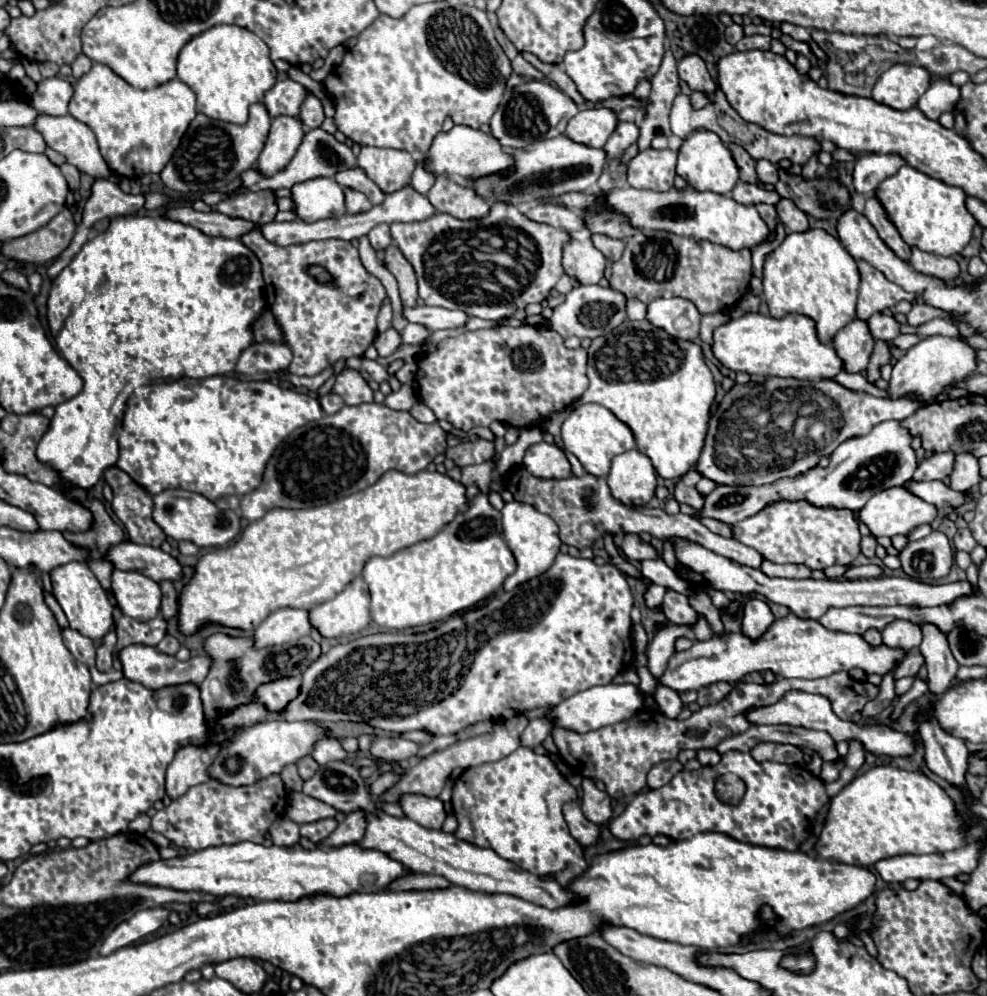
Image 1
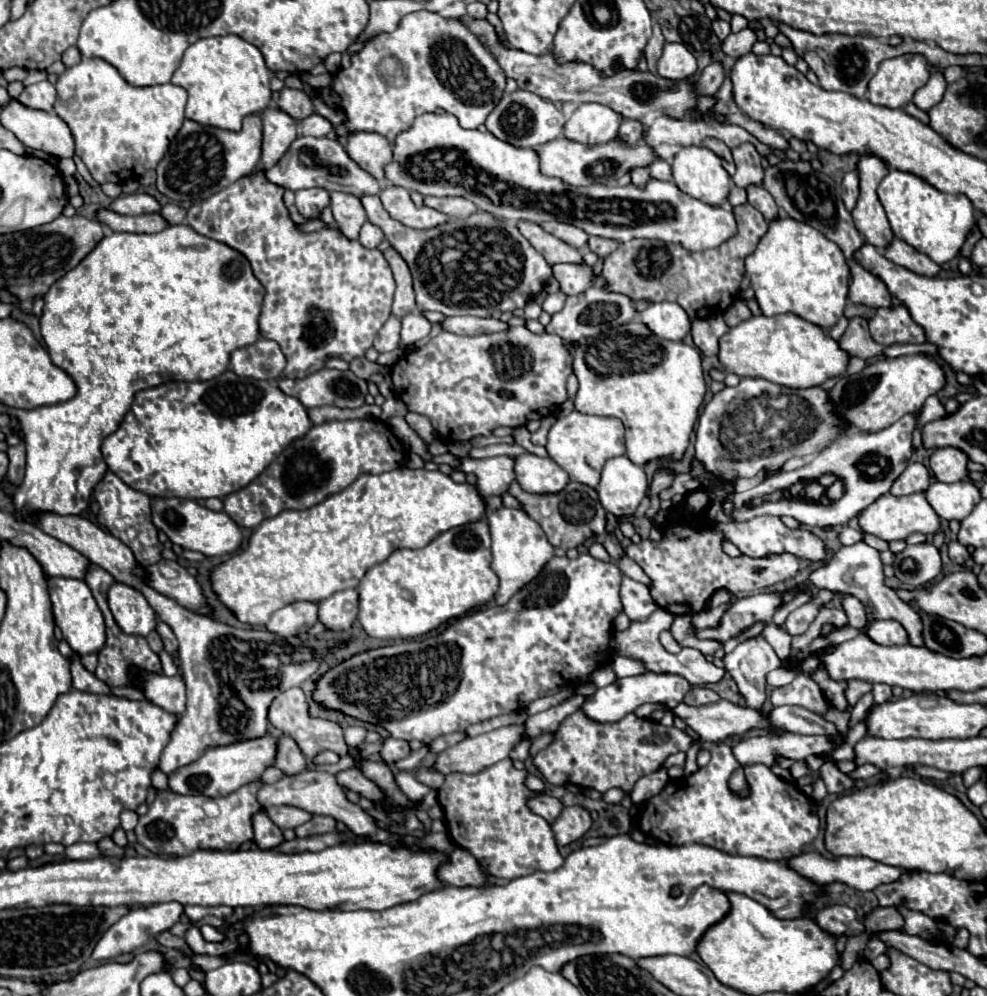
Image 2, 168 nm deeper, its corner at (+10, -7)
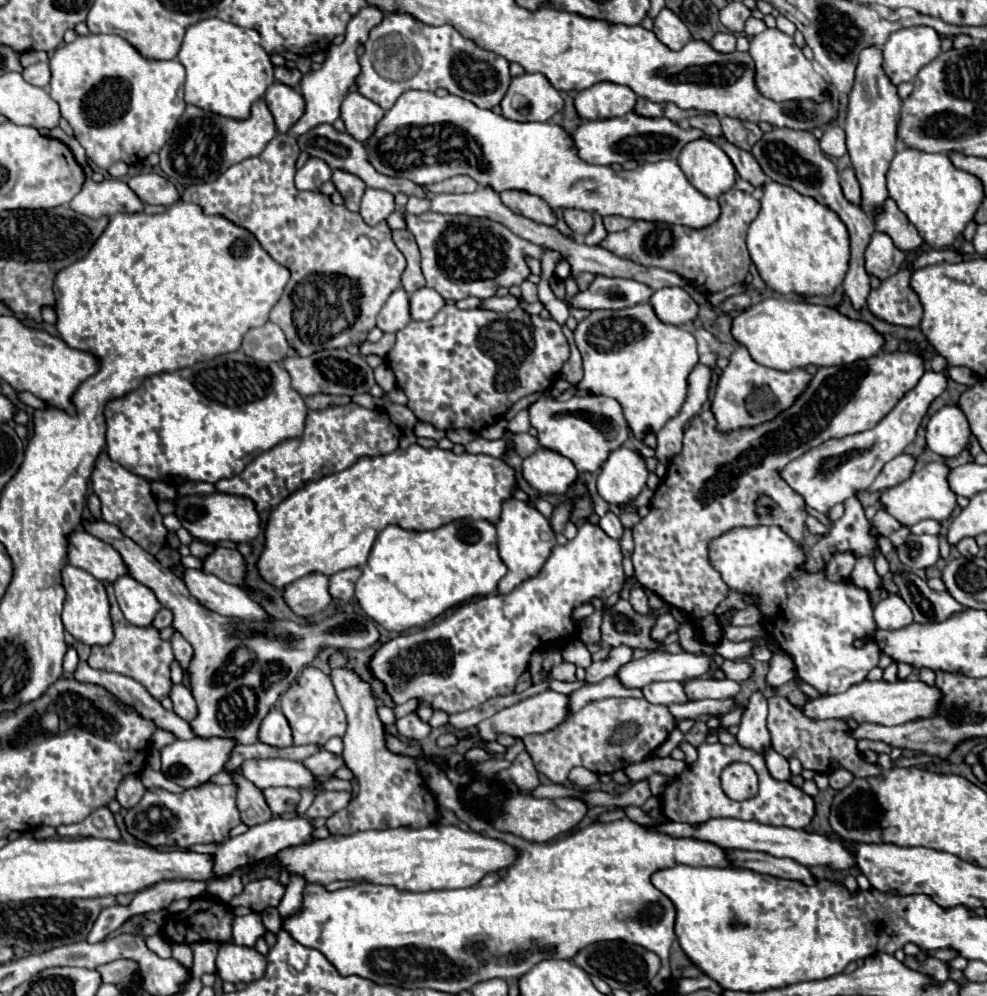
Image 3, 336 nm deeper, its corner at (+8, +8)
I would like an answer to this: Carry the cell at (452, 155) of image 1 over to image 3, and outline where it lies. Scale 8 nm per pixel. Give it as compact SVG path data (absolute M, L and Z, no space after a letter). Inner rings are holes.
M408 90L404 92L390 112L378 122L374 134L362 142L368 154L368 162L376 172L394 178L408 178L416 184L430 186L446 178L466 174L480 186L492 186L496 192L524 190L544 198L554 210L556 208L580 208L586 212L598 212L600 216L624 216L630 220L650 220L682 224L688 228L704 228L716 222L720 206L716 200L700 194L684 176L674 160L660 160L654 164L642 164L634 170L614 172L610 166L596 166L580 160L572 136L558 124L550 122L514 122L492 110L478 108L470 100L454 94L438 98L434 92Z

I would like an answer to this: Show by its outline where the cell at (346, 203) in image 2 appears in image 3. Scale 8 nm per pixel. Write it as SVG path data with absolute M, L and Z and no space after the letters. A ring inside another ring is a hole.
M334 170L332 172L332 182L334 182L336 190L344 196L346 208L352 210L352 212L358 212L362 194L366 190L364 180L360 180L356 174L350 174L350 172L344 172L344 170Z

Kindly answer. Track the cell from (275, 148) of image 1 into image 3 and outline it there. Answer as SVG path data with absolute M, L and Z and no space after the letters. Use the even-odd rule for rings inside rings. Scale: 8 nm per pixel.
M274 82L266 90L264 100L266 100L270 112L274 114L278 132L288 132L300 120L300 116L304 114L302 94L296 92L296 88L286 86L282 82Z

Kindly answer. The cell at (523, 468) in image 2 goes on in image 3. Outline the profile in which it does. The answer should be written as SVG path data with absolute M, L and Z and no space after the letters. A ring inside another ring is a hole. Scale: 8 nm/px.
M538 448L532 456L524 458L522 476L540 494L564 496L580 474L576 466L562 454Z

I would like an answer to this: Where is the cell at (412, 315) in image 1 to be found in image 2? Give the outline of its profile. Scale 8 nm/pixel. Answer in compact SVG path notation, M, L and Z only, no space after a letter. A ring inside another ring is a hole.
M446 317L442 323L442 329L456 333L456 335L480 335L480 333L498 333L508 329L506 323L498 319L480 319L480 317Z

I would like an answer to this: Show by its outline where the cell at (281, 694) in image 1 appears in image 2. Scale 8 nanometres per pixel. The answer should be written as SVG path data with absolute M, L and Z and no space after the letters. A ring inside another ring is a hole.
M292 687L290 691L284 691L274 699L274 703L270 705L270 711L268 711L268 723L272 727L280 729L282 733L288 733L298 743L298 747L302 749L302 753L308 759L312 759L314 755L318 755L324 749L330 749L330 751L334 751L338 755L346 755L348 753L348 745L344 743L340 725L324 721L324 719L314 719L314 717L308 715L306 695L304 695L304 691L300 687Z

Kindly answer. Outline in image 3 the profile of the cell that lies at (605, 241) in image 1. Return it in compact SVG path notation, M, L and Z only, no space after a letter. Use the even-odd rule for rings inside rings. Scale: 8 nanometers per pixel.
M606 216L604 218L604 226L608 232L620 232L624 228L628 228L630 220L628 218L622 218L622 216Z

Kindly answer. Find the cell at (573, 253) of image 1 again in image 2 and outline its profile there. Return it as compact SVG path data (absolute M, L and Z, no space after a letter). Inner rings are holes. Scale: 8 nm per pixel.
M520 221L518 229L544 255L544 259L550 265L554 265L554 263L584 263L582 253L576 247L570 247L562 239L546 233L540 225L530 223L530 221Z

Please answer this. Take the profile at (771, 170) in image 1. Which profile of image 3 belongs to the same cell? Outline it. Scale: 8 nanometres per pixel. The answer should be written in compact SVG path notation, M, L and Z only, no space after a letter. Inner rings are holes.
M722 116L720 124L722 124L722 134L738 148L750 150L752 144L756 144L762 138L762 130L754 122Z

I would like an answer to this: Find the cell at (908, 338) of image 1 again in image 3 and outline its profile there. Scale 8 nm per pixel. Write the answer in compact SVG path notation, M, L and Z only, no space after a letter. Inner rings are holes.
M774 128L770 132L764 132L764 136L752 146L752 156L758 160L760 168L764 170L764 174L770 180L792 186L800 194L816 198L820 204L826 204L828 208L832 208L840 216L840 220L848 226L852 256L850 256L850 268L846 272L846 278L844 278L842 286L844 286L846 296L852 300L854 308L860 310L866 304L866 298L868 298L868 292L870 292L868 274L864 270L864 250L866 250L866 246L868 246L868 242L874 234L874 218L868 212L864 212L860 206L854 206L844 198L840 182L838 182L836 166L820 150L820 144L818 144L814 134L796 132L796 130L790 130L790 128Z

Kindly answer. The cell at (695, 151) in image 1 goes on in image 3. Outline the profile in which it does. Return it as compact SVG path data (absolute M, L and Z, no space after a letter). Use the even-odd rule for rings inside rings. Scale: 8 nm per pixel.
M708 138L686 144L678 156L678 164L690 184L708 198L718 198L736 182L736 168L732 168L732 160Z

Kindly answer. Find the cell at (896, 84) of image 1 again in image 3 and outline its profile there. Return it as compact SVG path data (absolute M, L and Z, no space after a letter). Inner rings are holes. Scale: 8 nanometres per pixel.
M912 26L892 32L882 46L884 70L894 84L912 82L924 64L940 54L940 34L928 26Z

